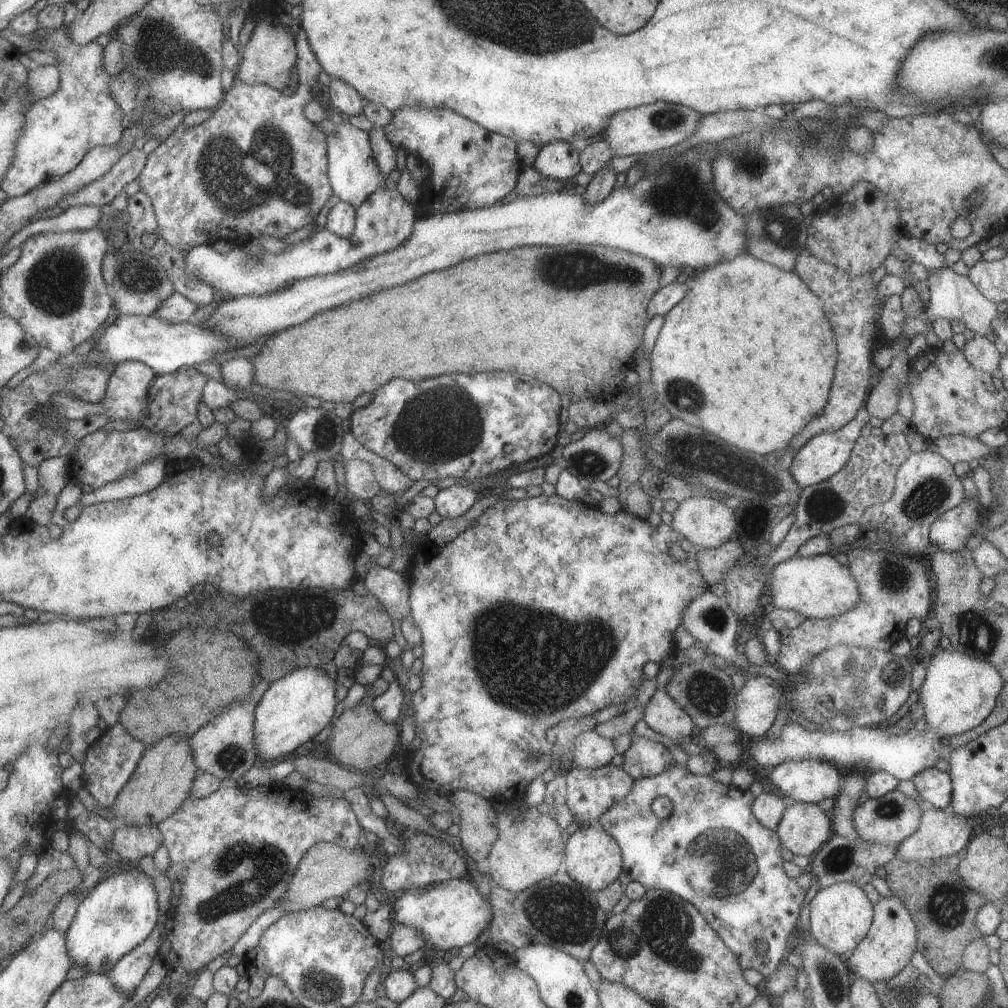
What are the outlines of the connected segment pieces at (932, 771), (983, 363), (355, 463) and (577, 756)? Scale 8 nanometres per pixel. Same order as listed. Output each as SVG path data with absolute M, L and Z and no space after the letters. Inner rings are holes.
M934 766L924 768L916 772L910 781L928 807L942 810L950 804L952 782L948 772L942 772Z
M973 336L965 341L961 351L964 359L972 367L982 370L988 375L991 375L991 372L998 367L1000 356L989 336Z
M359 459L342 460L344 482L347 492L351 492L358 500L369 500L380 494L381 488L375 480L372 466Z
M594 730L580 732L574 738L572 760L582 769L596 769L611 762L616 750L611 739L599 736Z

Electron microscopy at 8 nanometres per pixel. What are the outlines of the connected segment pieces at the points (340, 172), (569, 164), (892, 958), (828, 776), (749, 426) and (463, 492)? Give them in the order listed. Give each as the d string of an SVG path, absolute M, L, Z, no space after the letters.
M346 118L336 125L334 133L326 136L327 176L332 194L356 209L385 180L370 149L368 134L353 127Z
M551 141L540 146L532 167L545 178L566 182L580 171L578 152L568 142Z
M896 895L880 897L872 907L874 915L869 930L863 940L844 957L844 961L852 978L859 977L870 983L885 982L893 978L909 962L913 950L916 949L917 929L907 908Z
M797 759L783 761L766 771L768 780L779 788L783 798L802 803L834 799L839 793L841 770L829 761Z
M747 252L737 255L730 261L703 268L697 271L696 275L694 283L685 291L683 298L663 316L662 327L657 333L650 352L650 386L655 390L660 403L673 419L681 419L691 426L702 428L705 432L715 435L734 447L761 456L787 448L791 438L822 411L827 402L834 377L838 352L834 332L822 309L820 298L809 290L809 287L797 276L797 273L781 270L752 257Z
M457 484L439 489L433 498L434 510L441 518L457 518L475 502L476 493Z

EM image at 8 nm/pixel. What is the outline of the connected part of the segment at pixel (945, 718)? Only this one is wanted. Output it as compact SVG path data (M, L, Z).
M953 648L938 649L928 661L926 675L918 690L927 728L939 737L955 736L981 724L997 702L1004 680L987 660Z

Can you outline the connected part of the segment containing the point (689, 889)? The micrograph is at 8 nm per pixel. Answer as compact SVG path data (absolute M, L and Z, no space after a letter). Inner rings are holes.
M671 762L669 766L666 766L659 774L652 777L641 777L635 779L632 782L632 789L626 794L626 798L617 801L613 806L610 806L597 820L599 828L603 829L620 848L622 856L622 869L619 873L617 880L623 886L627 883L637 881L640 885L643 885L646 889L661 889L664 891L672 892L677 896L680 896L683 900L690 902L699 911L699 914L707 921L707 924L719 935L719 938L725 943L725 946L737 957L739 966L744 970L748 969L757 970L761 974L763 980L769 977L776 969L776 966L783 962L783 957L789 950L789 940L793 931L797 929L796 923L798 923L799 909L802 906L803 897L806 891L803 891L795 879L789 878L783 871L783 858L779 853L781 850L781 843L777 833L773 829L764 827L754 816L751 810L753 796L749 789L742 791L732 785L724 785L716 780L713 780L709 776L692 775L683 766L678 765L675 762ZM657 796L667 796L672 804L671 813L665 818L657 817L652 811L649 805ZM757 942L765 942L767 948L764 952L757 952Z

